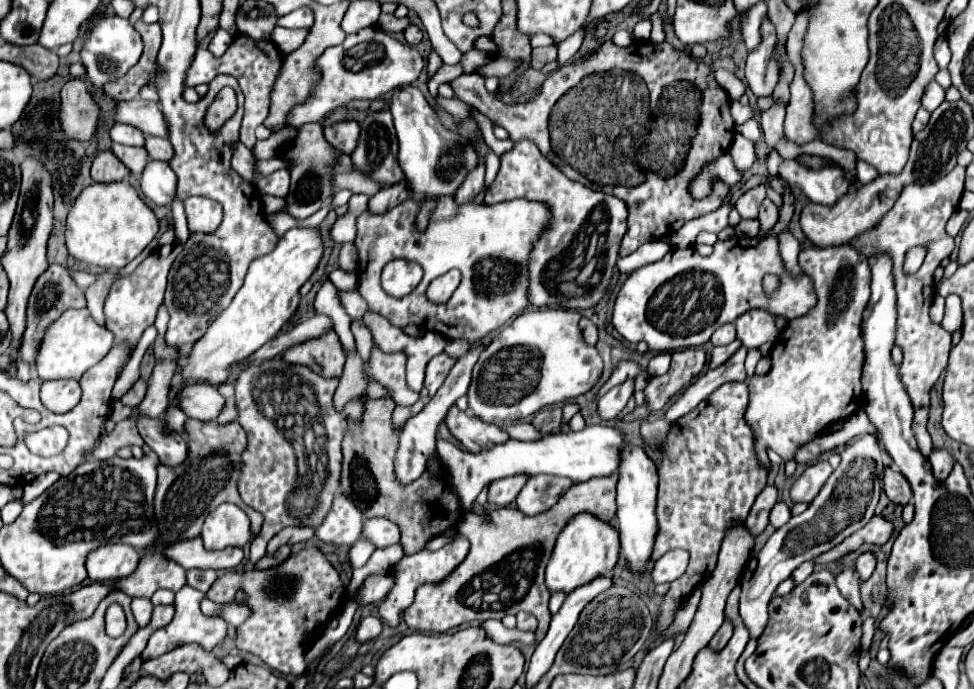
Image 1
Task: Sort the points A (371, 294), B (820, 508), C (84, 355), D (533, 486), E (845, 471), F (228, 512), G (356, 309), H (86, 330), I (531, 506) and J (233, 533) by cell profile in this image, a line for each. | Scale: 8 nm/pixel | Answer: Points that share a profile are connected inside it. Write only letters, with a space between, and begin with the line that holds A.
A
B E
C H
D I
F J
G

